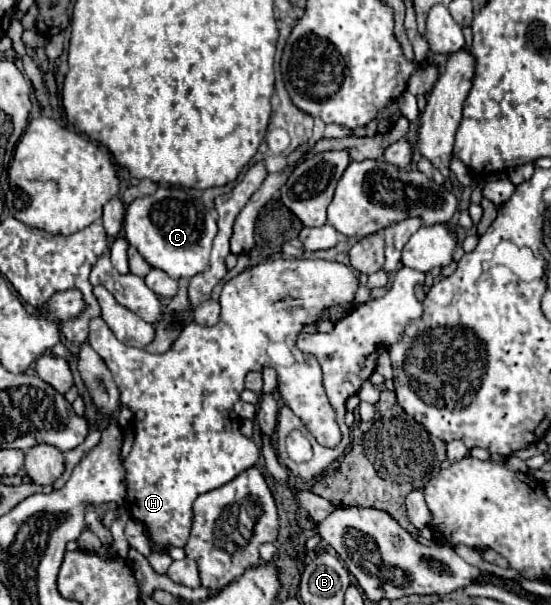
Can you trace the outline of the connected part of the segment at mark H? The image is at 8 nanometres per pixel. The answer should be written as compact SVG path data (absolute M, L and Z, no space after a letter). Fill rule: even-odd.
M285 244L283 248L283 254L291 256L291 258L297 258L297 260L273 260L269 262L269 258L257 264L257 266L251 266L247 268L241 276L229 280L225 286L223 286L223 292L221 292L221 322L213 328L207 328L207 326L199 326L197 322L191 322L185 326L185 330L181 332L181 336L177 338L177 342L163 354L149 354L141 348L133 348L133 346L127 346L123 342L119 342L115 338L115 334L109 330L109 326L101 320L101 318L95 318L91 324L89 324L89 344L93 346L93 350L105 360L107 368L111 368L111 374L115 378L115 384L121 392L121 402L125 406L129 406L133 410L133 416L135 416L135 442L133 442L133 450L131 454L125 458L125 468L127 468L127 502L125 502L125 508L129 512L129 516L133 520L139 520L147 534L149 534L149 540L153 542L153 548L157 552L167 552L171 546L185 546L187 544L187 538L189 538L189 530L191 530L191 522L193 522L193 502L199 494L205 494L209 490L215 490L227 482L231 482L235 476L239 476L241 472L249 470L251 466L255 466L259 462L259 448L255 444L251 444L249 438L245 438L241 432L239 432L239 418L235 416L233 412L233 404L239 400L239 394L243 392L243 378L249 370L263 370L265 366L273 366L277 370L277 376L279 376L279 392L281 392L281 398L283 402L289 402L289 408L301 418L301 422L305 424L305 428L315 436L315 440L327 448L335 448L339 442L341 442L341 430L339 430L339 424L335 420L335 410L333 406L329 404L329 398L325 394L325 388L323 388L323 376L321 376L321 368L319 368L319 362L311 356L311 354L303 354L295 340L297 340L297 334L301 332L301 326L303 324L317 324L321 318L325 318L327 310L333 306L333 304L351 304L353 298L355 298L355 292L357 292L357 286L359 286L359 280L357 276L351 272L349 266L341 264L341 262L331 262L331 260L305 260L301 258L303 256L303 250L291 246L291 244Z

